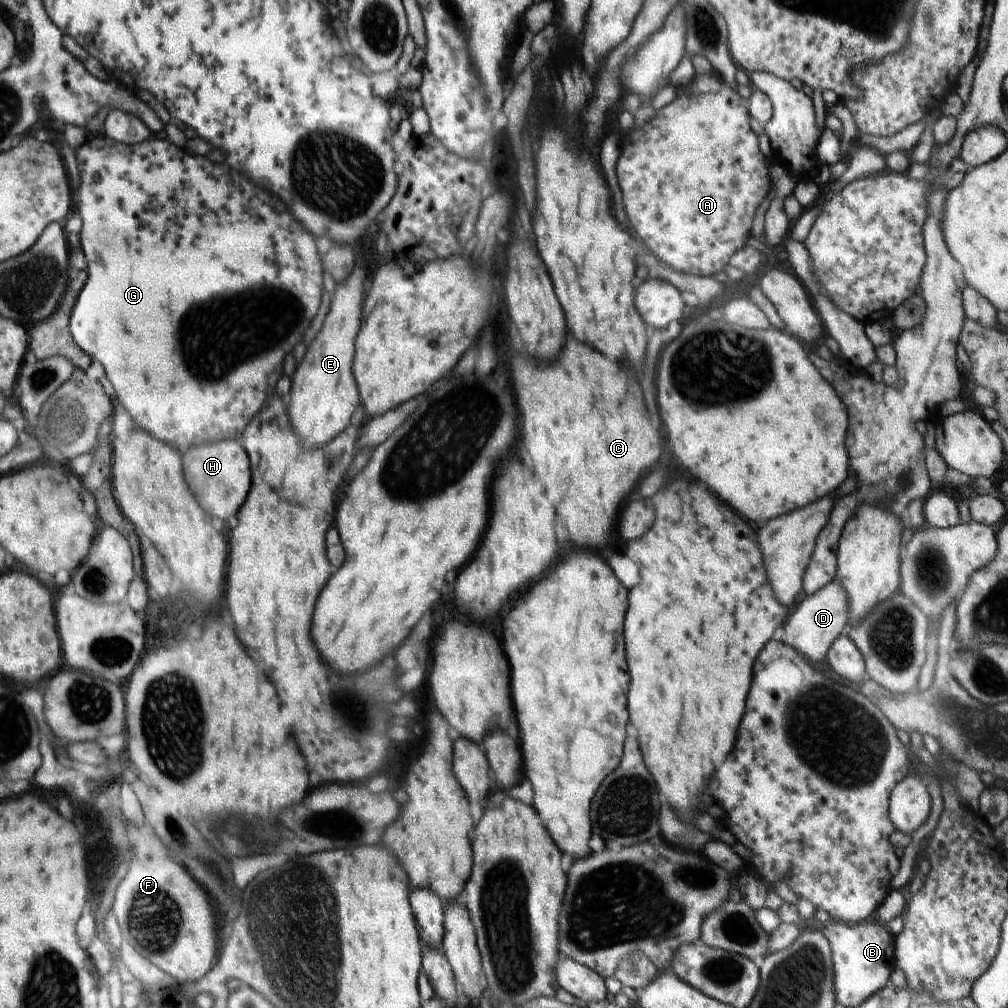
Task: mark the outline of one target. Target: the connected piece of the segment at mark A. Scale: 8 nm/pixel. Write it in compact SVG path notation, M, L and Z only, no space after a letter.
M714 71L708 74L696 75L692 80L692 86L676 87L676 99L670 102L666 108L660 108L656 112L656 116L652 120L648 120L642 128L636 128L634 132L630 132L620 160L616 164L616 174L618 174L618 184L620 184L620 192L624 196L622 204L624 210L632 222L632 226L636 228L638 236L646 242L646 246L662 260L665 265L687 274L698 274L706 277L719 277L723 275L725 267L730 261L730 256L736 254L738 250L742 250L748 244L752 237L752 225L756 208L760 206L760 202L764 200L764 196L768 195L770 188L770 163L768 158L762 154L759 146L759 138L752 130L750 125L750 116L748 110L748 102L746 99L736 96L734 90L730 90L726 86L726 82L722 82Z

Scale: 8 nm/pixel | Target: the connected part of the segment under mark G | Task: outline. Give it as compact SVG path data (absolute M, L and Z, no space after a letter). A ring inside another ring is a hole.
M106 134L102 136L85 136L84 142L75 150L77 169L80 175L78 189L78 212L82 218L82 252L88 262L88 286L84 286L84 294L80 294L80 302L76 302L76 312L72 314L72 339L82 350L88 350L92 358L96 358L106 370L108 380L112 382L120 402L126 406L130 416L138 426L152 432L160 440L172 444L180 452L186 452L190 446L200 442L216 442L222 438L236 438L242 434L248 420L258 412L262 402L276 390L276 382L282 376L284 356L293 352L295 346L310 327L310 322L318 312L322 296L323 262L318 257L318 240L312 238L284 208L284 204L256 188L256 184L248 182L246 176L234 174L228 164L210 162L204 156L192 156L168 140L147 138L142 144L130 146L126 154L127 144L116 142ZM210 196L216 202L192 202L192 198Z

